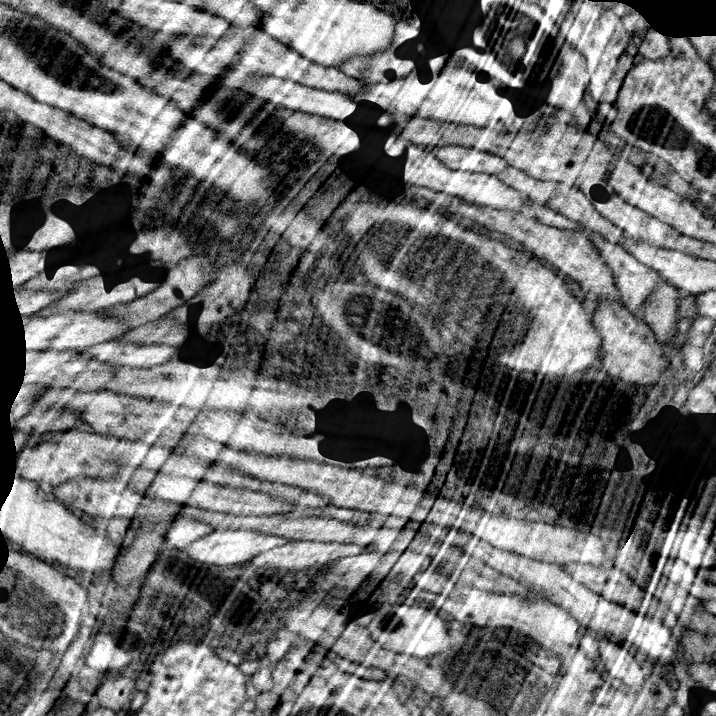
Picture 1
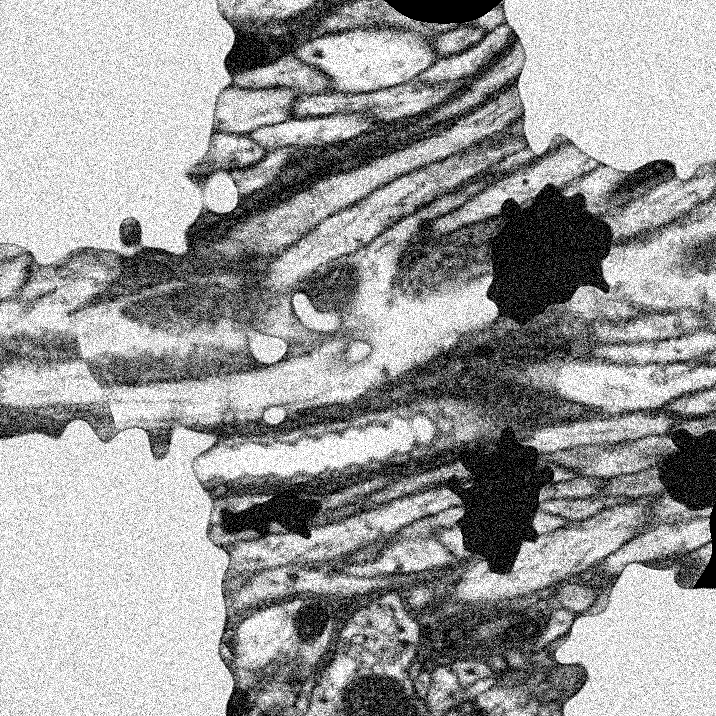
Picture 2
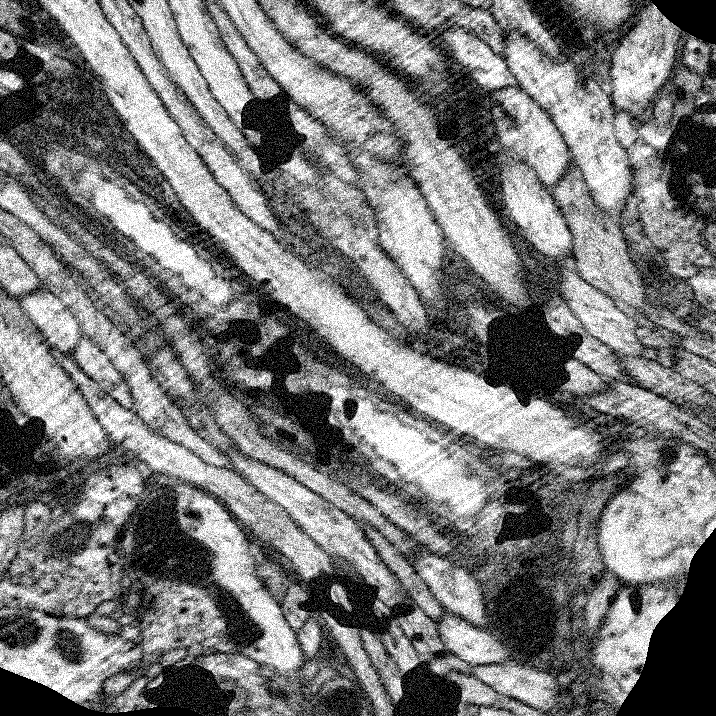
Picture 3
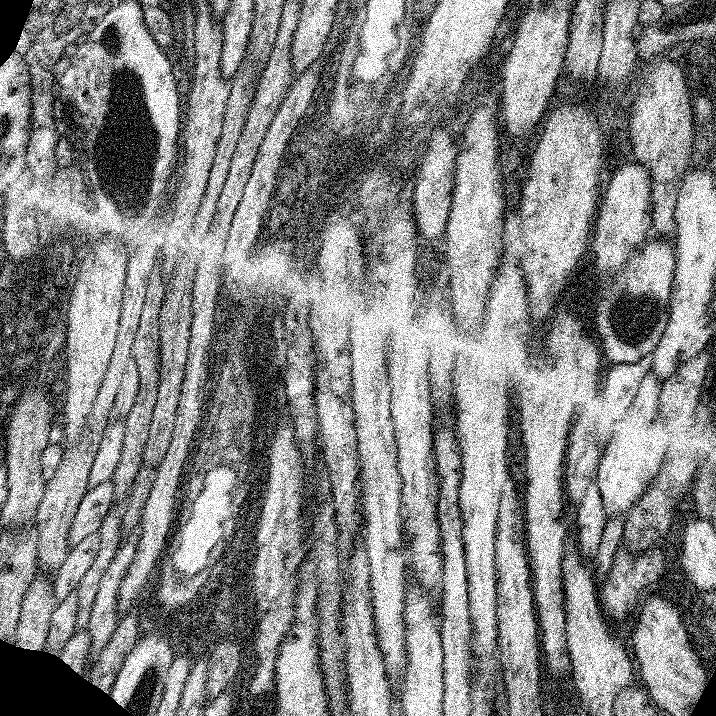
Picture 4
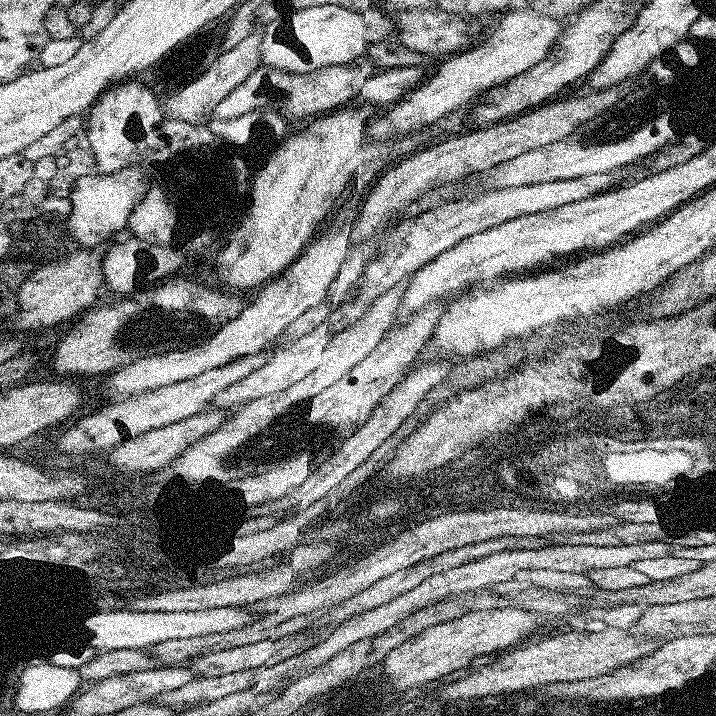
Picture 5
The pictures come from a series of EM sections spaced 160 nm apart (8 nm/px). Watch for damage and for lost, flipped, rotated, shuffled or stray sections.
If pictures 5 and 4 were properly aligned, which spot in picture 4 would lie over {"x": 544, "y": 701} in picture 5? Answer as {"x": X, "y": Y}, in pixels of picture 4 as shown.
{"x": 13, "y": 332}

